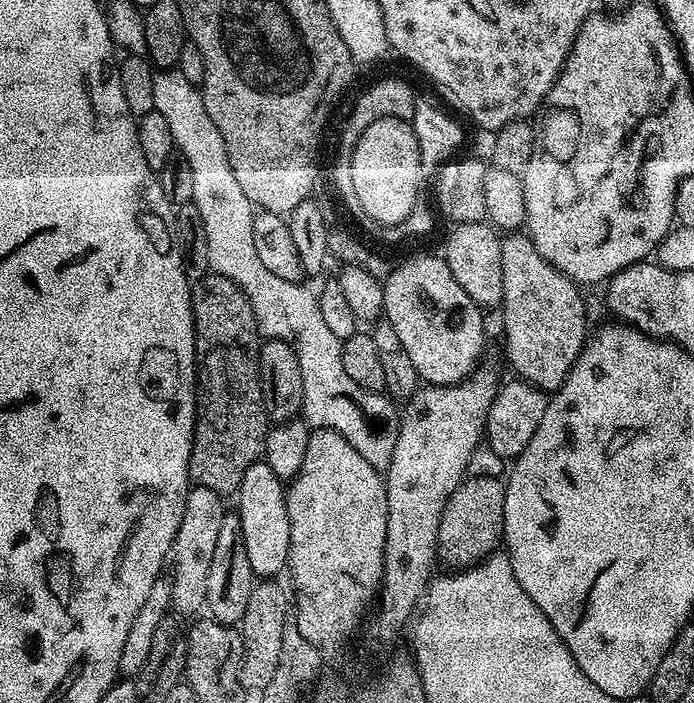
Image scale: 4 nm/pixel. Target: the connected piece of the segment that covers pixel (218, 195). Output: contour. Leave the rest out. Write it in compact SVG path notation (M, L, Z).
M160 70L154 78L154 106L162 118L170 125L170 134L175 151L190 162L190 170L194 170L194 198L192 203L198 206L198 214L202 214L202 226L206 226L206 254L208 267L217 276L225 276L232 280L246 294L250 306L254 310L256 326L261 337L269 340L284 340L296 352L298 366L302 370L302 386L304 387L303 419L313 429L329 428L332 432L342 434L370 466L378 470L387 470L390 458L394 458L394 445L398 442L401 413L397 405L387 395L362 390L358 382L346 375L342 367L342 341L334 338L334 334L322 319L322 310L318 310L317 293L304 288L303 283L286 282L286 278L278 278L258 259L252 233L252 217L254 206L246 194L242 194L242 186L238 186L236 172L230 170L230 162L226 154L226 146L222 142L222 134L218 134L218 126L210 122L210 114L206 114L206 106L201 89L195 84L186 82L178 70Z

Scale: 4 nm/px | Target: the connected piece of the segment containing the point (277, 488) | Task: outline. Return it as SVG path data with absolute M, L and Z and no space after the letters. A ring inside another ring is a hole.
M263 462L251 464L244 471L238 493L238 511L242 522L242 538L246 542L246 558L250 558L252 575L256 578L276 578L285 571L290 550L290 518L285 485Z

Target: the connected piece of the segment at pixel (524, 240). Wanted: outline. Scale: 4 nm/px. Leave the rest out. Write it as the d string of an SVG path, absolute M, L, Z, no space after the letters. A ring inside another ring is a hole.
M523 231L507 233L500 245L504 352L516 371L513 373L524 383L533 384L545 394L557 392L580 357L589 335L588 312L580 297L581 289L576 281L546 262Z

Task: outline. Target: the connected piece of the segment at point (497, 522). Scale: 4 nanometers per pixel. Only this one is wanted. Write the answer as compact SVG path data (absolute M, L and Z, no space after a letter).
M468 476L446 502L438 530L438 552L451 567L463 570L475 566L501 547L504 535L503 479L494 476Z

